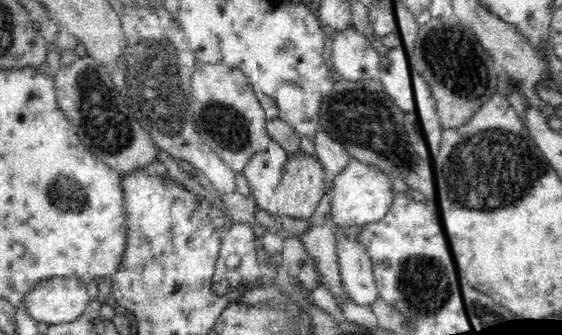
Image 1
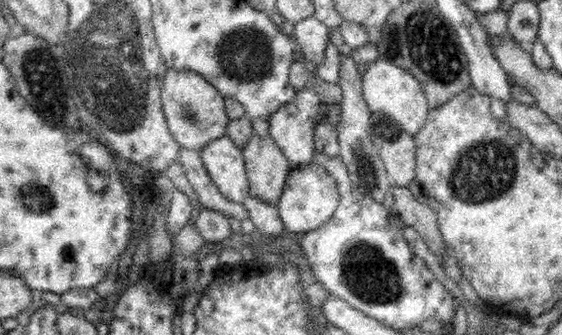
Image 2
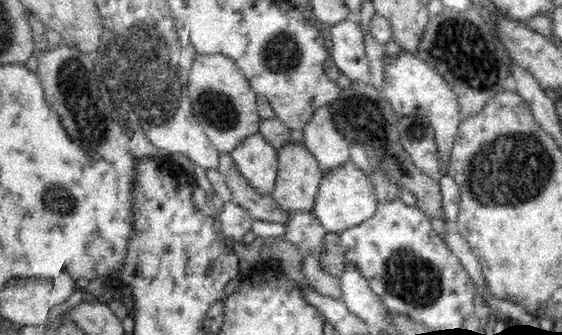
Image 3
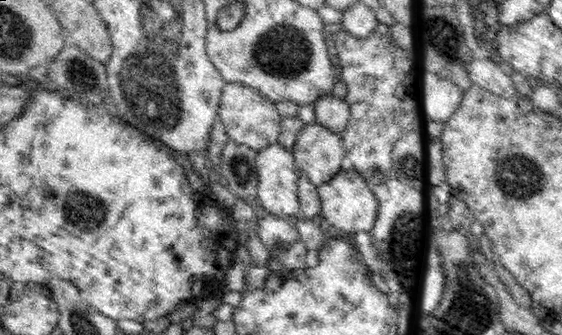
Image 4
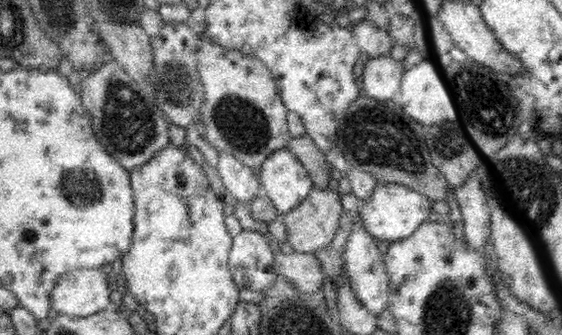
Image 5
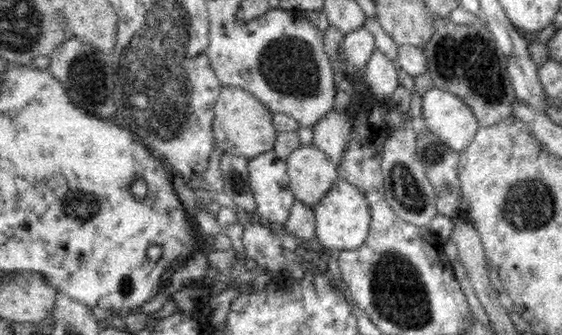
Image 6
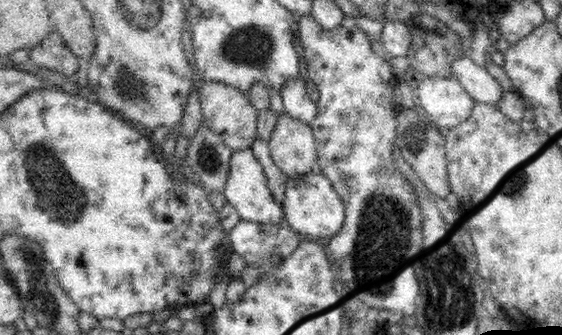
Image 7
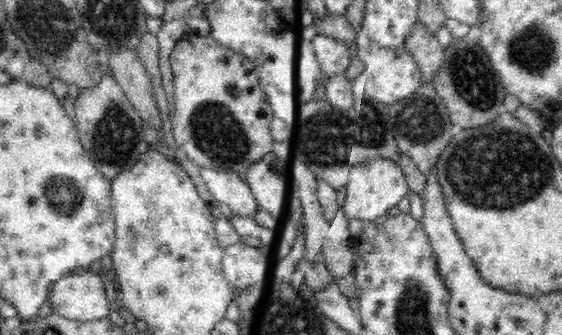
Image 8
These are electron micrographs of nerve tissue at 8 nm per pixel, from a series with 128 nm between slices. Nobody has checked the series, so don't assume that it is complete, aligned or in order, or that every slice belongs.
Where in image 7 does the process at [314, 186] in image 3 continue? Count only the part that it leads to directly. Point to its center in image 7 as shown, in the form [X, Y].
[294, 145]

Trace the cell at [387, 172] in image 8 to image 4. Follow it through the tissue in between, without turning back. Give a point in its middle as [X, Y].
[349, 204]

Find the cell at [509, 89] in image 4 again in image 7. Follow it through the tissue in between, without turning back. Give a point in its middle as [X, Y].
[474, 80]

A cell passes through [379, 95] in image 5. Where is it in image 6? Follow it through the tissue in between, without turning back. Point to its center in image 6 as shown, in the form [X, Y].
[358, 47]

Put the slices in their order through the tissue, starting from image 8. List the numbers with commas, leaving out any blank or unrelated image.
8, 5, 1, 3, 2, 6, 4, 7

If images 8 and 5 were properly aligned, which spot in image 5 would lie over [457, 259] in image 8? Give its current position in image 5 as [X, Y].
[496, 273]

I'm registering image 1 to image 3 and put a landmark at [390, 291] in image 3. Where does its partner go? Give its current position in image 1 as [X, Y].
[394, 287]

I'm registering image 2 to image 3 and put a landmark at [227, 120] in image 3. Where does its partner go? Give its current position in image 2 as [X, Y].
[197, 125]

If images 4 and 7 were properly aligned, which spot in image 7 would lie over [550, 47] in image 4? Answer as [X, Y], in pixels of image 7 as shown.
[560, 67]

